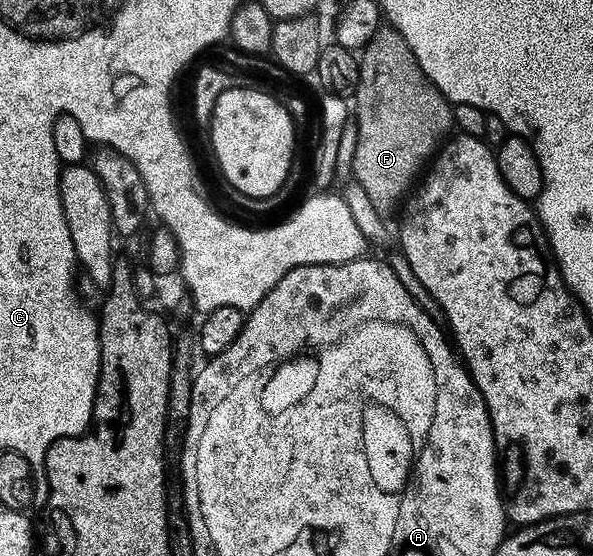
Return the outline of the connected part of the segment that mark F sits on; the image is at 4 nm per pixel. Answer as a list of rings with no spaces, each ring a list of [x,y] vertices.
[[[392,25],[382,26],[381,30],[375,33],[375,37],[371,37],[369,44],[360,52],[359,62],[358,85],[355,94],[357,144],[351,164],[351,175],[359,185],[363,185],[368,200],[378,213],[389,217],[389,214],[396,209],[397,202],[399,202],[399,207],[402,200],[410,194],[419,172],[434,158],[435,152],[450,134],[448,131],[453,123],[454,108],[443,92],[425,76],[415,53],[411,53],[407,41]]]

